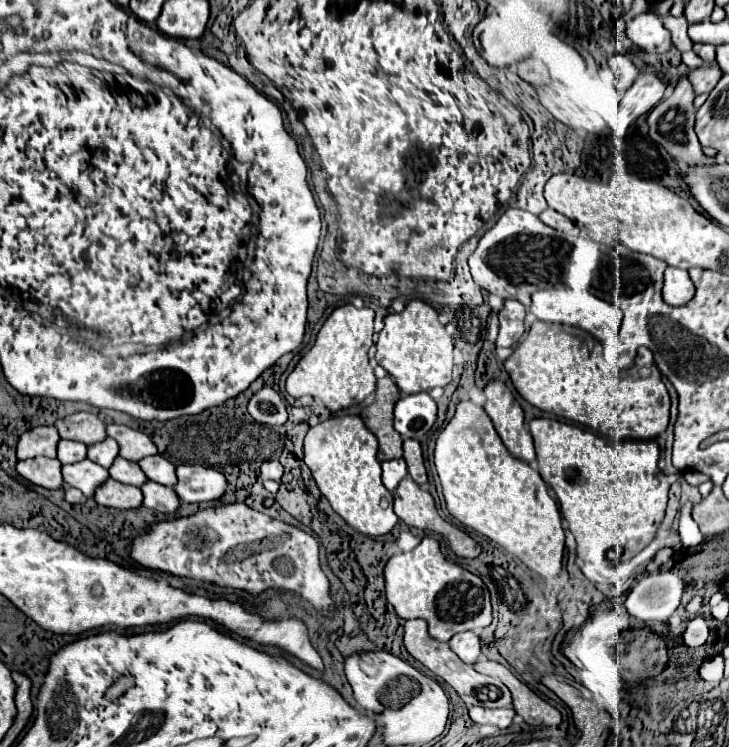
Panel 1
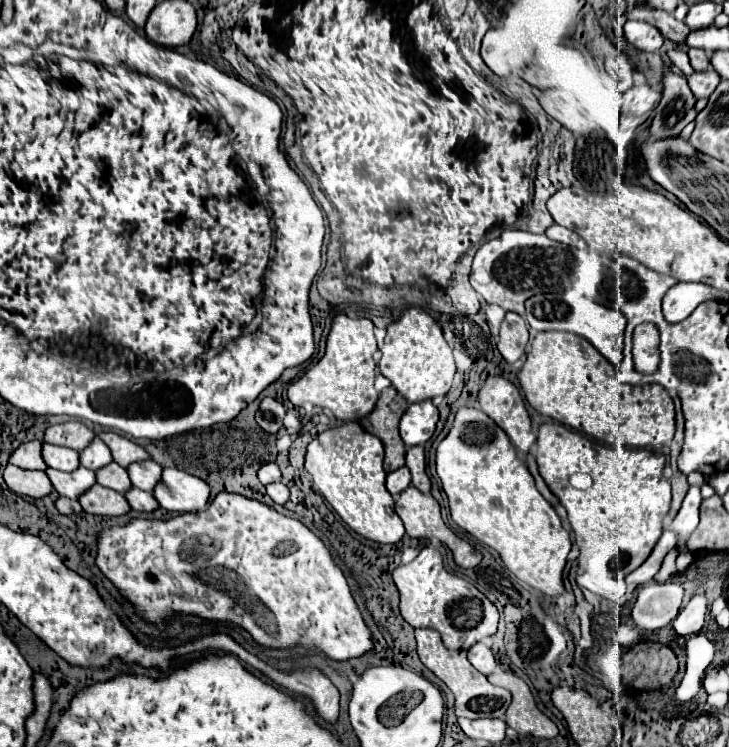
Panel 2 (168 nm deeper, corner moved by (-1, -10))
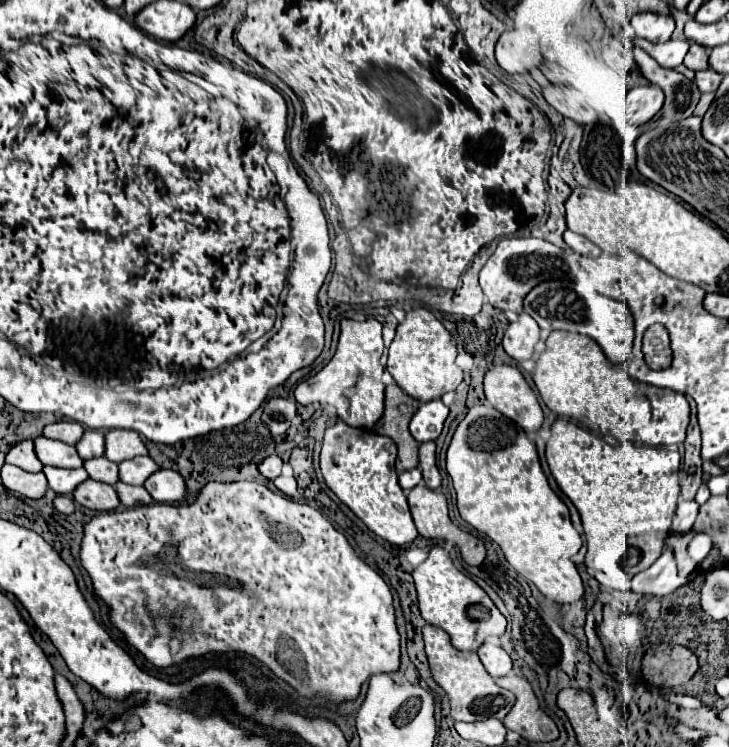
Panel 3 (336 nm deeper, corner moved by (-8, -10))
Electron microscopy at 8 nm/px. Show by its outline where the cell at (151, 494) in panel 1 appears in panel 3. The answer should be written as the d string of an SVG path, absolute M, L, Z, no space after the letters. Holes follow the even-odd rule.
M117 482L115 484L115 490L117 490L117 496L121 500L123 506L141 506L141 504L151 504L153 498L147 494L147 490L143 486L131 486L131 484L123 484L123 482Z

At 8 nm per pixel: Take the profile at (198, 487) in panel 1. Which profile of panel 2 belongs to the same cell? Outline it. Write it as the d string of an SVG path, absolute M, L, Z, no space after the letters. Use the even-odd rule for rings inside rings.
M164 468L162 482L154 488L158 504L170 512L206 510L210 500L210 484L178 468Z

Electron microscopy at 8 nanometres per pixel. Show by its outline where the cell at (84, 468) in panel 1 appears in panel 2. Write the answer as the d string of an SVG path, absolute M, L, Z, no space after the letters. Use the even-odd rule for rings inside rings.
M82 466L74 472L58 472L54 468L48 468L46 474L48 474L54 490L60 496L66 496L72 500L76 500L78 496L82 496L82 492L90 490L96 484L96 472L86 470Z

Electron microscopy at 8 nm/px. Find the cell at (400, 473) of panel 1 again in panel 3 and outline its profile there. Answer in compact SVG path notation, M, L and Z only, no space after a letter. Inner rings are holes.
M413 468L413 470L407 470L407 472L399 474L399 484L401 484L401 488L405 492L409 492L413 486L417 486L421 482L423 482L423 476L421 476L419 468Z

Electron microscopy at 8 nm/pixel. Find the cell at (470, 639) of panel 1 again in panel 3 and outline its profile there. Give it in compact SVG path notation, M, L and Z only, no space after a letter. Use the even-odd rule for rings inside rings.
M485 642L479 650L477 650L485 670L493 676L493 678L499 678L499 676L505 676L511 672L511 658L509 654L499 646L499 644L493 644L493 642Z

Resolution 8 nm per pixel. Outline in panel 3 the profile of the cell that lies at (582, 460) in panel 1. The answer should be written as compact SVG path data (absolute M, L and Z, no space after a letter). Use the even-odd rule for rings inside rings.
M555 420L551 426L551 438L547 440L547 464L559 488L569 496L581 514L587 556L585 564L601 572L619 572L623 566L631 576L649 568L663 552L665 538L671 530L671 518L677 508L679 496L679 452L669 452L665 448L647 448L633 444L611 446L605 440L589 434L571 420Z

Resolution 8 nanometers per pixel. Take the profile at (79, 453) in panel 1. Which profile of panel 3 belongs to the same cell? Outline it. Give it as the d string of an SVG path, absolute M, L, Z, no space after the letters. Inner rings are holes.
M37 436L33 440L35 444L35 454L45 466L57 466L57 468L81 468L83 460L79 458L75 446L59 442L59 440L49 440L45 436Z

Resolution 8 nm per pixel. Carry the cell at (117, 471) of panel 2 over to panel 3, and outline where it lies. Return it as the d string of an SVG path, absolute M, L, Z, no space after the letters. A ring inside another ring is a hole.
M89 458L83 462L83 468L87 470L89 478L93 478L93 480L101 480L111 486L119 480L117 478L117 464L109 462L107 458Z

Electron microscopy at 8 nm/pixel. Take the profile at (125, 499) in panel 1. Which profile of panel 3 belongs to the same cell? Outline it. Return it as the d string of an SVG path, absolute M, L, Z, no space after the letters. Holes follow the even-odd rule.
M91 478L81 482L75 488L73 496L75 496L75 502L83 504L85 508L97 510L97 512L111 512L119 506L119 498L115 494L115 488L105 482L91 480Z

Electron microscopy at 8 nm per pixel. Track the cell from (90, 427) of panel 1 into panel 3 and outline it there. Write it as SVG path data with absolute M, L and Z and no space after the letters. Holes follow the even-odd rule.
M67 420L49 424L43 428L45 438L61 440L65 444L77 444L77 440L81 440L81 434L83 434L83 426L77 422L67 422Z

